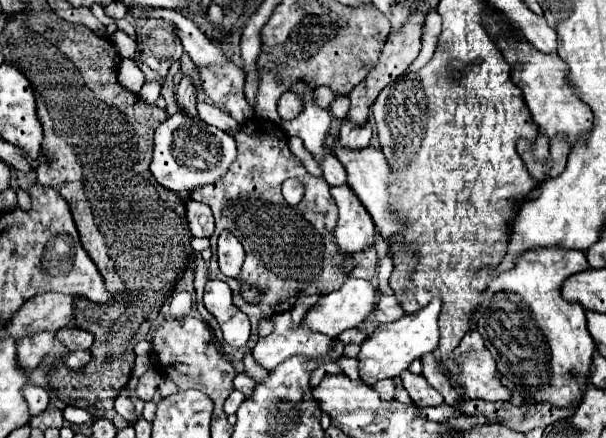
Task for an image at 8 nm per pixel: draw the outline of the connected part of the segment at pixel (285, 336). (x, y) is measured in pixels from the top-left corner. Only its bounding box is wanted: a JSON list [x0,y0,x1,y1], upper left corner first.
[253,312,331,371]

